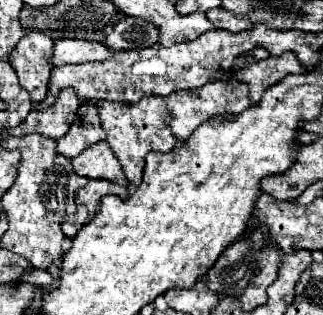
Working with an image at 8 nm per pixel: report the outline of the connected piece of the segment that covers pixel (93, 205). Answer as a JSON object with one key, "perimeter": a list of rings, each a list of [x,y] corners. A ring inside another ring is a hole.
{"perimeter":[[[89,181],[85,187],[75,191],[75,203],[87,207],[87,211],[93,215],[99,211],[99,201],[103,195],[119,195],[119,197],[127,197],[127,187],[115,185],[111,181]]]}

